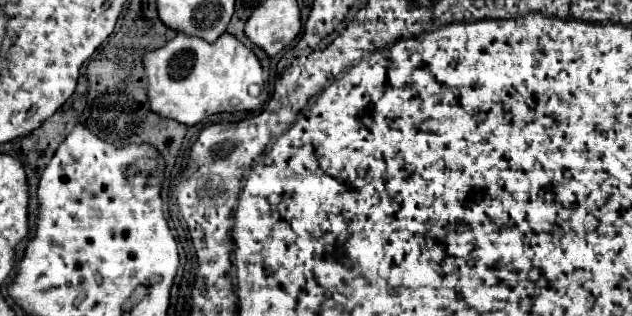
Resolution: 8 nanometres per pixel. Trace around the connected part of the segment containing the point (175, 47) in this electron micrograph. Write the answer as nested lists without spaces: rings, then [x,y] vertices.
[[[224,33],[214,45],[198,41],[198,37],[176,35],[164,47],[146,53],[142,65],[148,81],[148,109],[162,119],[174,119],[186,127],[216,113],[260,111],[266,103],[260,61],[252,49],[230,33]]]

